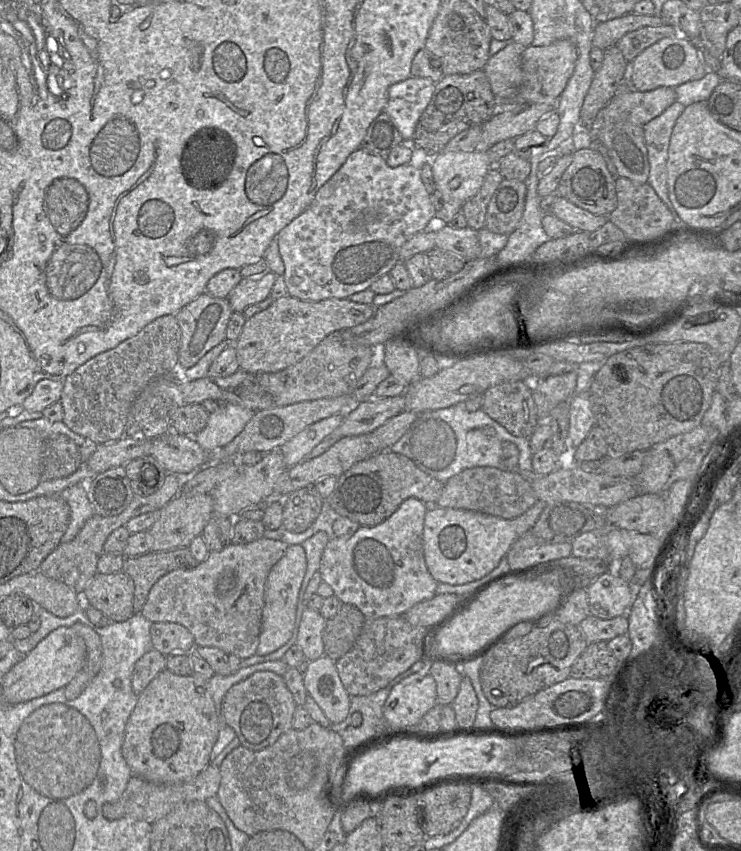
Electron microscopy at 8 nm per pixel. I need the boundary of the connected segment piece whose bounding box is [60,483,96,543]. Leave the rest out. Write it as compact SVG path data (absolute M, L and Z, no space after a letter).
M78 483L68 487L60 495L66 500L71 511L69 526L61 538L61 543L66 543L72 541L85 522L96 513L87 496L86 483Z

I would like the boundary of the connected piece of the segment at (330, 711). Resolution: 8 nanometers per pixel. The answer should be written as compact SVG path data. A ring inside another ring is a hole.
M323 655L317 660L307 662L303 673L307 694L333 724L344 721L350 708L350 696L341 683L335 662Z

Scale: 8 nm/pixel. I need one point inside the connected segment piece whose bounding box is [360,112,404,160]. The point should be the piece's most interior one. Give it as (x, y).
(382, 135)

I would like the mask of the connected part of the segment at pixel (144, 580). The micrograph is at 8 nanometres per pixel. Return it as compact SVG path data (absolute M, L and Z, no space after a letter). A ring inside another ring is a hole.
M189 547L125 557L121 571L134 582L134 612L141 612L151 588L162 576L176 569L192 569L198 564Z

